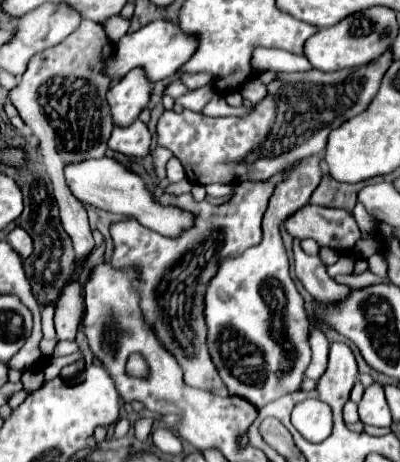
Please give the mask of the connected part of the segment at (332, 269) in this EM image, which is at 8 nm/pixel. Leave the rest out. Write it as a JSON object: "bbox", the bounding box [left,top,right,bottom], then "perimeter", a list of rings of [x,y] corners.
{"bbox":[327,258,353,276],"perimeter":[[[339,258],[333,266],[327,266],[327,274],[329,276],[337,276],[337,274],[349,274],[353,268],[353,258]]]}

